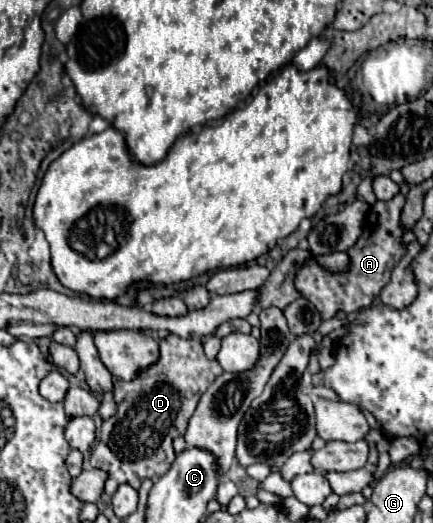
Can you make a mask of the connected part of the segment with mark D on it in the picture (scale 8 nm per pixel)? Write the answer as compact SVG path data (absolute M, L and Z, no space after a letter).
M169 334L167 338L159 340L159 360L155 364L141 370L131 382L117 380L113 384L113 398L115 398L115 404L117 404L117 412L103 422L99 442L91 450L91 456L89 456L89 464L93 468L107 472L105 492L115 492L119 488L119 484L129 484L137 490L141 486L141 480L153 478L153 476L159 478L169 470L169 466L175 458L173 438L185 434L185 426L187 426L189 418L193 416L201 394L205 394L209 384L221 372L223 370L221 370L219 362L209 360L203 354L201 340L195 340L195 338L183 340L183 338L177 338L175 334Z

